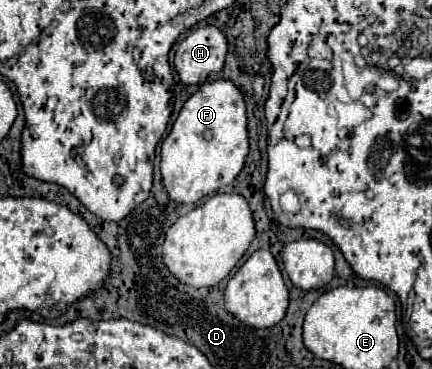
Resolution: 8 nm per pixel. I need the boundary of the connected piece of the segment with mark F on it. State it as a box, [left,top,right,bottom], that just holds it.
[160,80,250,204]

